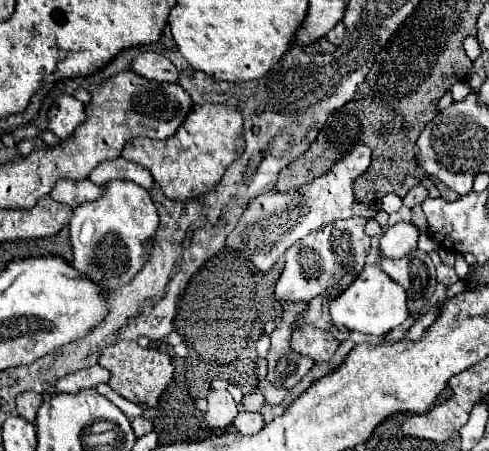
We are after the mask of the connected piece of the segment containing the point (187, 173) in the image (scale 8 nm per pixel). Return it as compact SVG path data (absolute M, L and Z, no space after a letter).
M196 104L174 136L168 140L136 138L124 146L122 158L148 168L156 180L156 186L168 198L184 202L214 190L226 168L238 158L238 154L242 154L244 148L242 114L234 106Z

